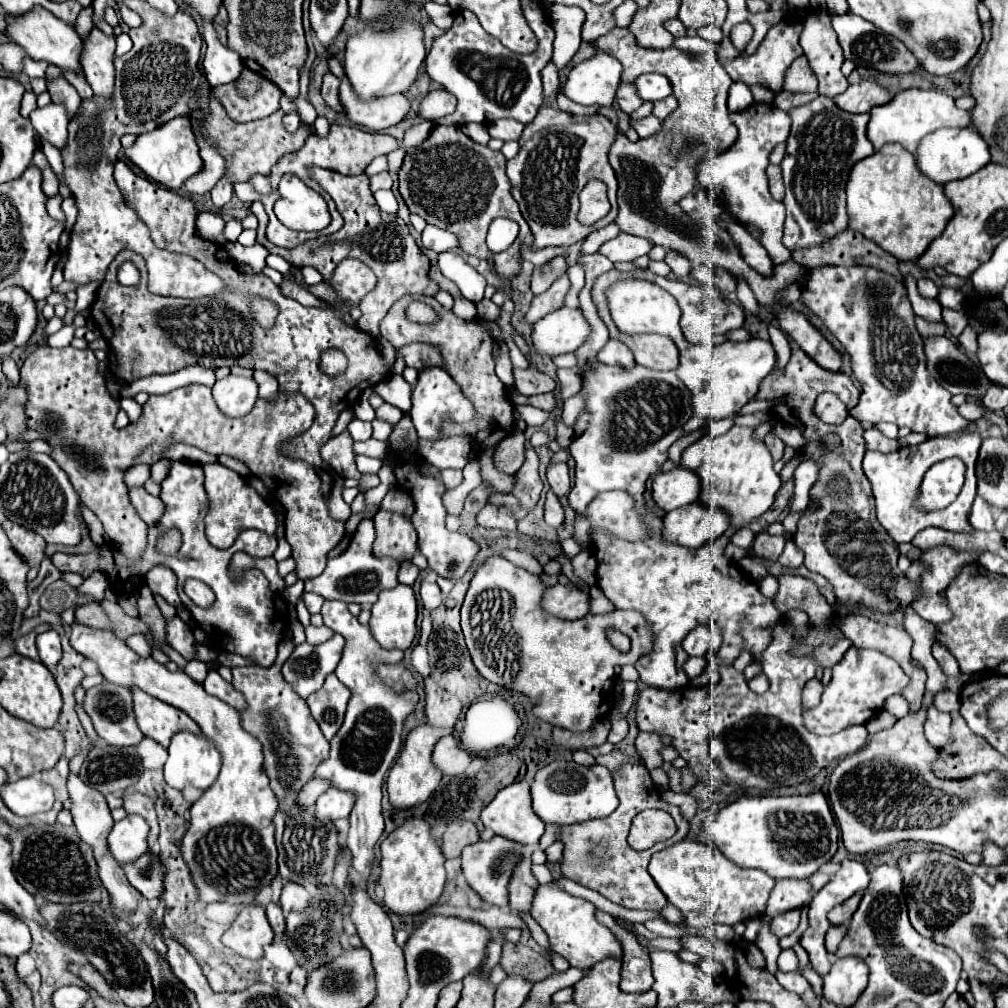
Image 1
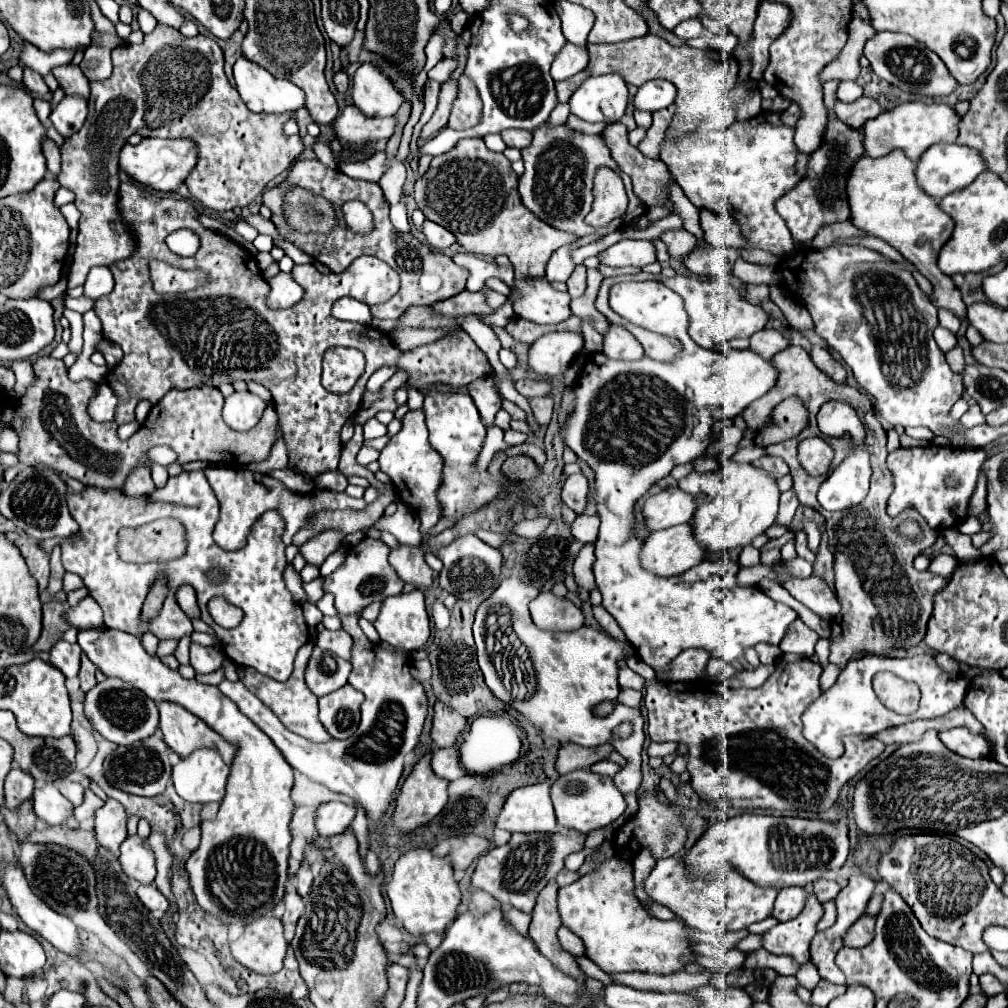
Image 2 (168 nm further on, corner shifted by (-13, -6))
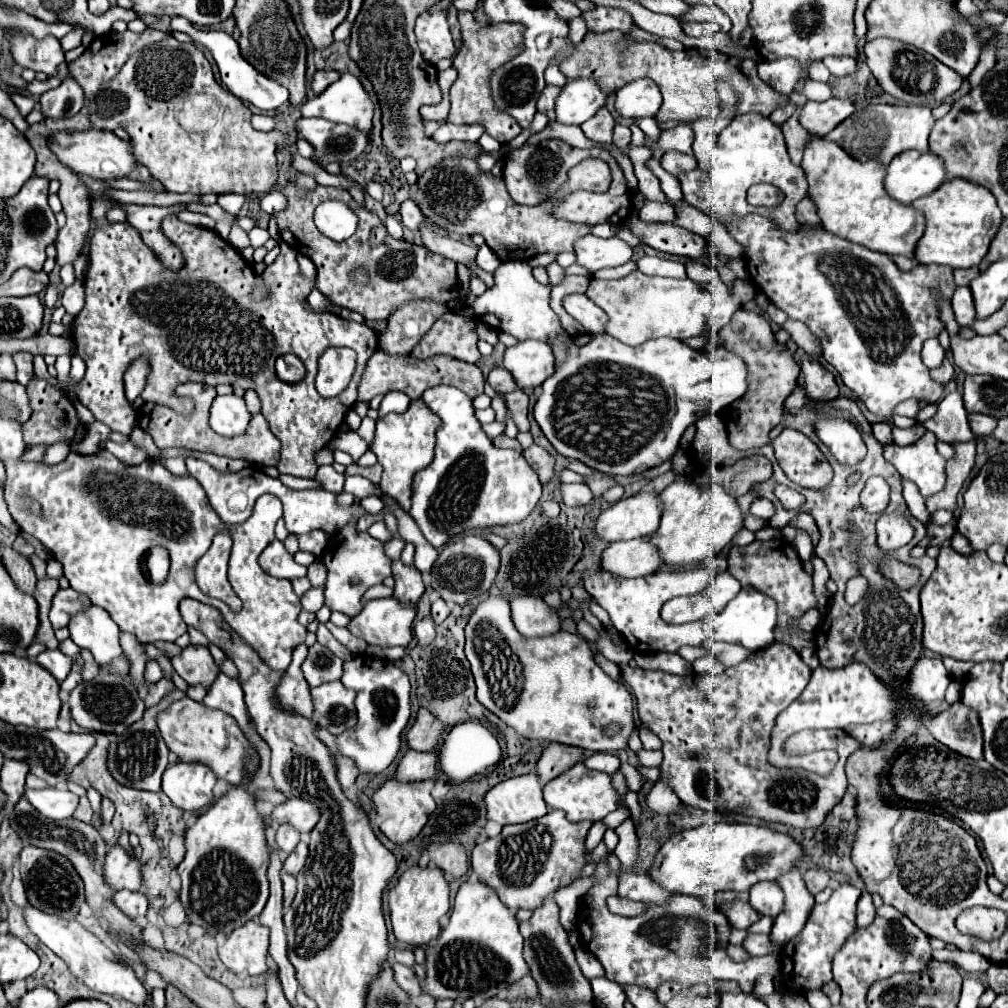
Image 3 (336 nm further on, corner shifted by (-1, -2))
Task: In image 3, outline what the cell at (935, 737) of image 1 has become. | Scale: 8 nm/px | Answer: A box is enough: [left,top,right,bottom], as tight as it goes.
[927,702,983,760]

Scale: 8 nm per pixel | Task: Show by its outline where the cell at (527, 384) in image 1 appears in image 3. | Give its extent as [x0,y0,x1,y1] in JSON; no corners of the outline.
[487,368,515,394]

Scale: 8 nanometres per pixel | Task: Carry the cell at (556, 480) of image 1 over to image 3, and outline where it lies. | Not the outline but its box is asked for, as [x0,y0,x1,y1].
[563,484,593,506]

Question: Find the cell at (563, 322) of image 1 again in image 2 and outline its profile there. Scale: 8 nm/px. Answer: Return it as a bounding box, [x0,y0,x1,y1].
[529,332,583,378]

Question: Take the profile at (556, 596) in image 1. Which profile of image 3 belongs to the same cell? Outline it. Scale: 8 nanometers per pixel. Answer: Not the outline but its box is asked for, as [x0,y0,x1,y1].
[511,596,559,638]

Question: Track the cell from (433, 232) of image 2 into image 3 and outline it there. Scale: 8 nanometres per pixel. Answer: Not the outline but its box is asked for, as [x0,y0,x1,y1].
[399,200,423,230]

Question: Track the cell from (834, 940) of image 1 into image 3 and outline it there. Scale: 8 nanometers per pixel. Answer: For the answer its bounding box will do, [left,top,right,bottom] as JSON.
[857,892,875,928]

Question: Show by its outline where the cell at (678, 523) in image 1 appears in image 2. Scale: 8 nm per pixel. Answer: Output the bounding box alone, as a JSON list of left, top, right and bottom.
[641,524,705,576]

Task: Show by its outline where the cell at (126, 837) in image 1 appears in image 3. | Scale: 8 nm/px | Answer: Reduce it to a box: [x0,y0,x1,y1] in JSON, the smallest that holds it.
[103,846,141,892]

